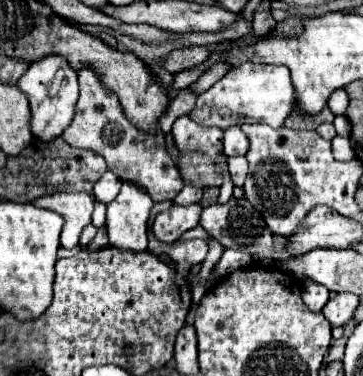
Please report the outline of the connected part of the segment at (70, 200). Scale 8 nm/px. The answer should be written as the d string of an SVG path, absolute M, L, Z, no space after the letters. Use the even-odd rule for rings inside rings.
M57 192L41 196L33 204L63 216L65 226L61 232L61 246L75 248L79 246L79 236L83 228L91 224L91 214L95 210L95 196L85 192Z

